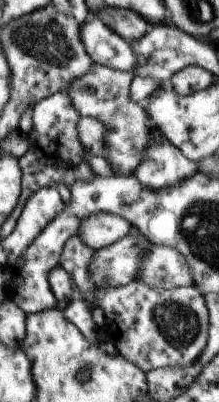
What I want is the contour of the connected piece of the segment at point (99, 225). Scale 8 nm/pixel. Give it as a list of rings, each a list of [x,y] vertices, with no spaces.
[[[92,213],[88,217],[84,215],[74,236],[94,251],[122,239],[130,228],[128,221],[112,213]]]

